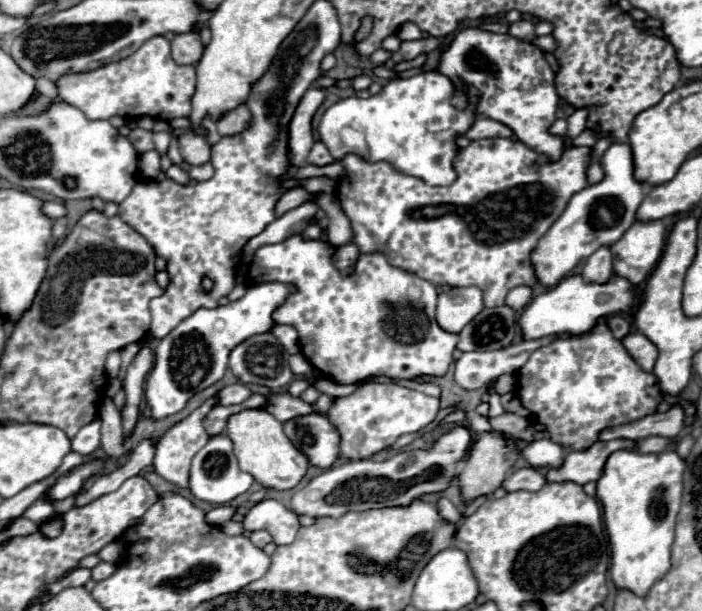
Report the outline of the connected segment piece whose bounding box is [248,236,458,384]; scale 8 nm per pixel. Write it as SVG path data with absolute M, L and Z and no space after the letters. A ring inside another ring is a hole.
M292 236L284 242L258 248L248 270L248 278L252 284L294 282L294 286L298 286L298 294L292 294L290 302L286 302L286 306L280 306L274 318L278 318L278 324L288 324L298 330L302 352L312 362L312 366L326 378L334 378L334 382L338 384L354 384L368 376L404 380L412 380L416 376L444 376L452 362L458 334L446 334L438 326L438 322L434 322L438 290L416 274L390 266L384 254L360 254L354 266L354 274L342 278L342 274L332 264L334 252L336 248L326 242L302 240L302 236ZM412 284L422 288L422 298L416 302L410 302L406 294L408 286Z

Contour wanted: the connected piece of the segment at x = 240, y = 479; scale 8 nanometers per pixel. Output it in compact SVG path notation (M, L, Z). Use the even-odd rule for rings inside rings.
M228 436L210 438L208 444L202 450L198 450L192 458L188 490L198 500L222 506L222 504L228 504L230 500L234 500L236 496L244 494L252 484L254 484L254 478L250 478L250 474L246 474L238 468L238 460L232 450L232 440Z

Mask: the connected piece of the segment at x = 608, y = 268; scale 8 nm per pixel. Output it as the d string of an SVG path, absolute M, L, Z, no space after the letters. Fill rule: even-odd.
M608 246L598 248L590 258L586 258L582 278L590 284L604 284L612 278L612 254Z

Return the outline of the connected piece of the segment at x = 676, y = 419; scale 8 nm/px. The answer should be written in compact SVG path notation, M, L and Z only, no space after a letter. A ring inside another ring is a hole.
M672 408L664 414L652 414L650 418L642 418L638 422L630 422L630 426L614 426L602 432L600 440L614 440L614 438L648 438L648 436L666 436L674 438L684 430L684 412L682 408Z

